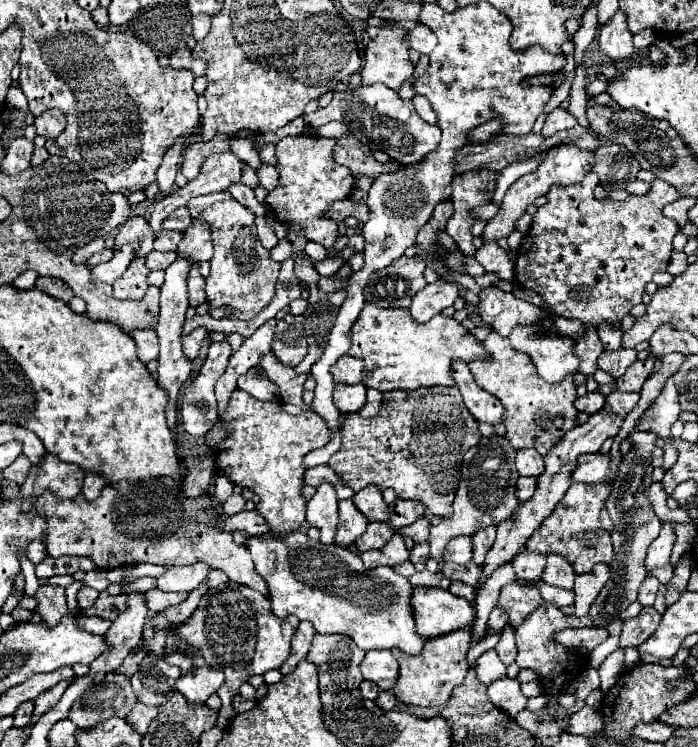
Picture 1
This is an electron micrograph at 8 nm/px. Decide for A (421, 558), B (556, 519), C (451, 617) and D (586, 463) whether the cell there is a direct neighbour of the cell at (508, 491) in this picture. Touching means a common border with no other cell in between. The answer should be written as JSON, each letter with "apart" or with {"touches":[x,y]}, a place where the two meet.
{"A":{"touches":[429,548]},"B":"apart","C":"apart","D":"apart"}

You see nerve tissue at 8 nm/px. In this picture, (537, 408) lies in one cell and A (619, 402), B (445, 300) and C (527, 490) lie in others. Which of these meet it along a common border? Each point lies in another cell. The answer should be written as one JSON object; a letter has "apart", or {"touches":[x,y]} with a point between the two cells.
{"A":{"touches":[560,440]},"B":"apart","C":"apart"}

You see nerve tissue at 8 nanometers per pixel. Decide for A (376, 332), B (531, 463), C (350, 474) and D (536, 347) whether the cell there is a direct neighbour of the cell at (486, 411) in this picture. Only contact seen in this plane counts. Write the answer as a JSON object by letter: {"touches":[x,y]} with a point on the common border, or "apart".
{"A":{"touches":[450,370]},"B":"apart","C":{"touches":[466,405]},"D":"apart"}

